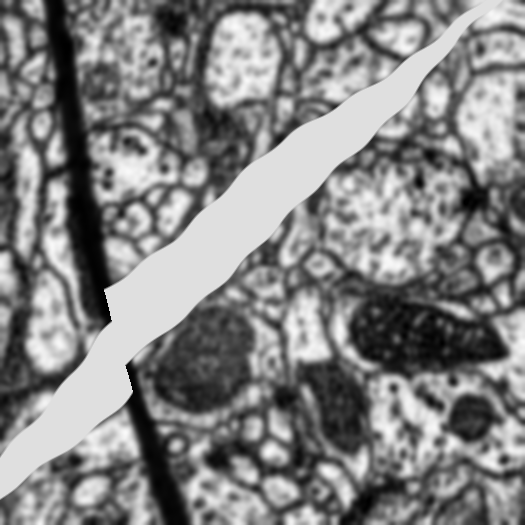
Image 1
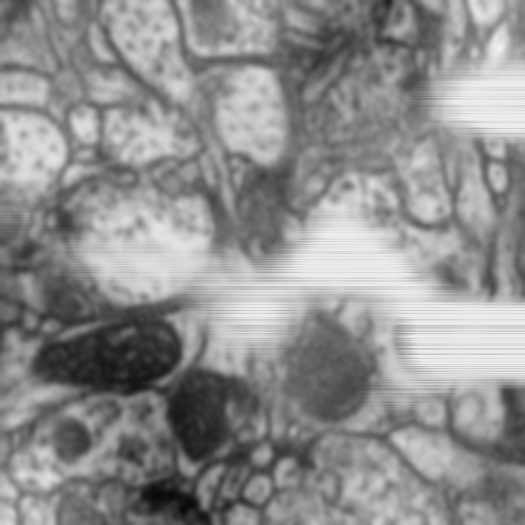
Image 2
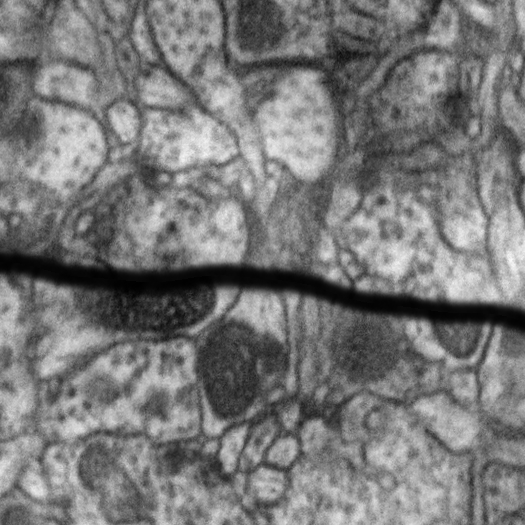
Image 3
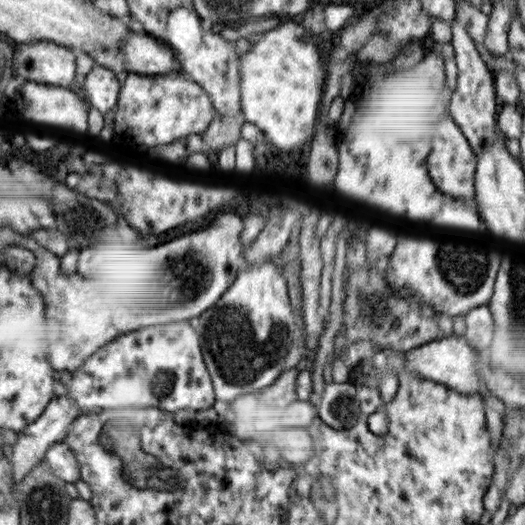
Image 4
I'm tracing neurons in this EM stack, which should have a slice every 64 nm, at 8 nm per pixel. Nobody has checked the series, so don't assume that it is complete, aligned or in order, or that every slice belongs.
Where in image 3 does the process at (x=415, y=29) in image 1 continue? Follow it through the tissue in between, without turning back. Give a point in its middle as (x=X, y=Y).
(x=156, y=88)

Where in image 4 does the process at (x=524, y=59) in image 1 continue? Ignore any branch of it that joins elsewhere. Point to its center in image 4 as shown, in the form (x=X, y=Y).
(x=45, y=64)

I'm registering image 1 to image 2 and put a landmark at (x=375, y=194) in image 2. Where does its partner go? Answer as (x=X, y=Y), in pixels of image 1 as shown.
(x=100, y=149)

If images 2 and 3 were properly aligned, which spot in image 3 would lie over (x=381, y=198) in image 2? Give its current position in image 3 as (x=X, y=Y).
(x=415, y=217)

